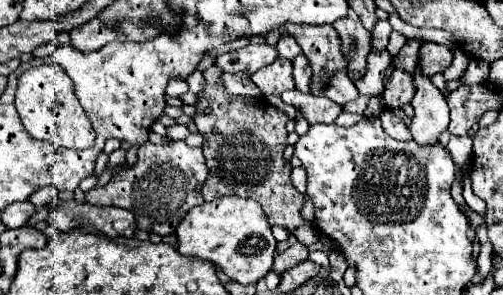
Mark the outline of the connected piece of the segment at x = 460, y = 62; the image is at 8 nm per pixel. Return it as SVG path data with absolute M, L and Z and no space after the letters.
M455 50L451 65L443 72L447 81L458 79L466 70L469 58L462 50Z

